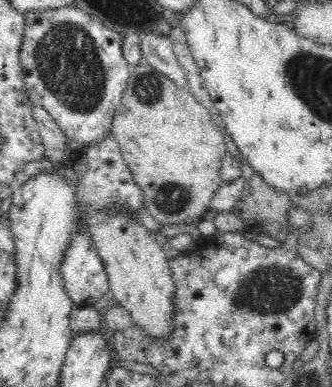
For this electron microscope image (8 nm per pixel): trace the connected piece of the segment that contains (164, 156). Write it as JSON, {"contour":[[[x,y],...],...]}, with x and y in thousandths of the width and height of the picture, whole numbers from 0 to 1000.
{"contour":[[[428,152],[392,176],[389,214],[340,307],[334,346],[358,370],[404,470],[428,483],[443,545],[470,571],[500,581],[593,571],[633,537],[639,509],[672,470],[663,437],[684,380],[623,276],[599,266],[569,230],[545,227],[506,194],[473,183]]]}

